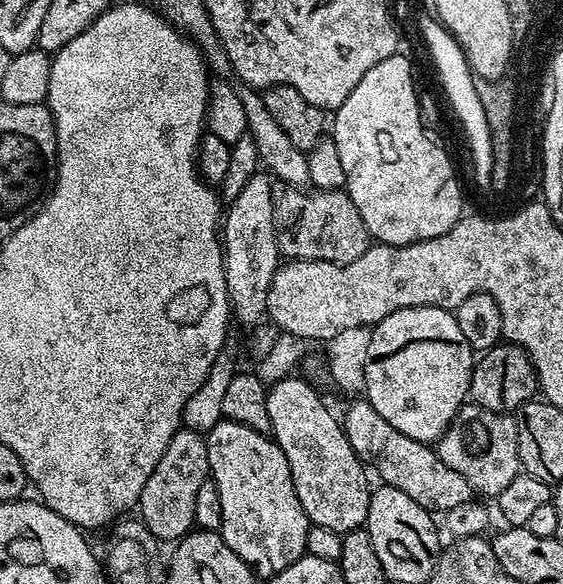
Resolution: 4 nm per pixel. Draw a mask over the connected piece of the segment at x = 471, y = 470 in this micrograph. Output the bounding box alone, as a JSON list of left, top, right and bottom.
[437,402,521,498]

